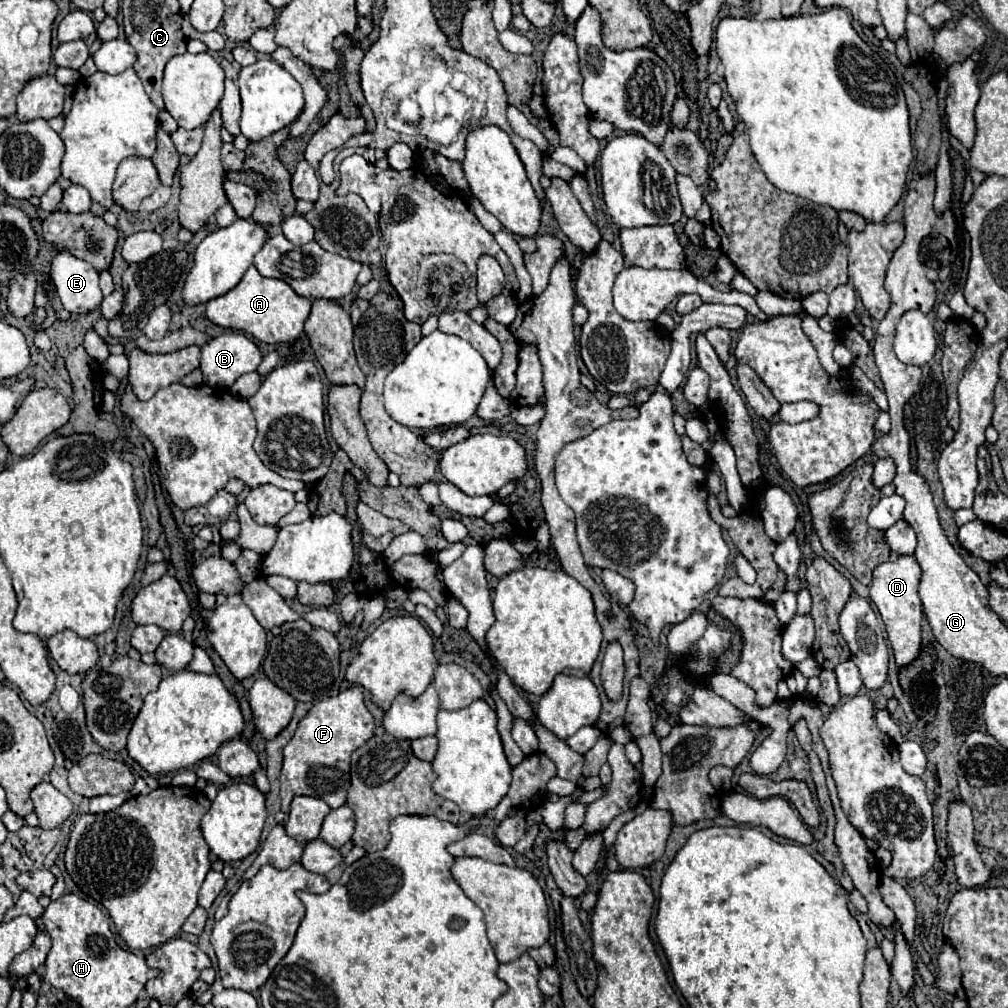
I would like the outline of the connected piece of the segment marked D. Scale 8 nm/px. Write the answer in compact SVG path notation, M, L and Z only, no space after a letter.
M898 555L874 569L874 579L870 585L870 599L876 603L886 633L896 657L898 667L906 667L920 655L922 645L922 603L918 597L918 581L920 581L920 567L912 555Z

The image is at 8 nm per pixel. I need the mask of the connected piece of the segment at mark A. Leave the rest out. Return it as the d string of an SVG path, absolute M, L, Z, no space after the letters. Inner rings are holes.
M252 265L234 289L206 303L206 317L220 327L240 329L264 343L286 343L294 341L302 333L304 321L310 315L310 303L308 297L296 295L288 283L262 277Z

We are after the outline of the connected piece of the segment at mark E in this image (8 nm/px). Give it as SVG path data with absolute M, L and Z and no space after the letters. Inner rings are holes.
M58 253L52 261L50 277L56 285L56 295L60 297L66 311L70 311L70 313L90 313L90 311L100 307L102 291L98 287L98 271L90 263L76 259L70 253Z

